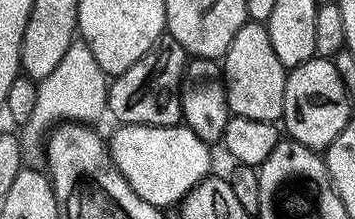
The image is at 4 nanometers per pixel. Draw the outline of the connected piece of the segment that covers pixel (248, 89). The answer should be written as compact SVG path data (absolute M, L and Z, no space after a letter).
M246 20L245 25L235 31L235 39L231 39L231 47L223 58L225 94L229 100L230 114L280 122L286 72L285 65L279 63L279 55L275 55L275 47L271 47L268 28L262 22Z

